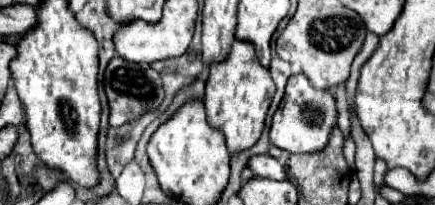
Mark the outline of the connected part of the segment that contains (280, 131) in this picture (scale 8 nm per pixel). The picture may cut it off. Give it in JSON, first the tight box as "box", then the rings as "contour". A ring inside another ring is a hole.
{"box":[269,74,337,152],"contour":[[[293,74],[287,82],[285,96],[273,116],[271,122],[271,132],[269,140],[273,146],[287,150],[287,152],[317,152],[323,150],[323,146],[329,140],[331,128],[337,124],[337,108],[335,108],[335,98],[327,90],[317,90],[313,92],[313,86],[303,74]],[[313,94],[315,94],[315,104],[313,104]]]}

